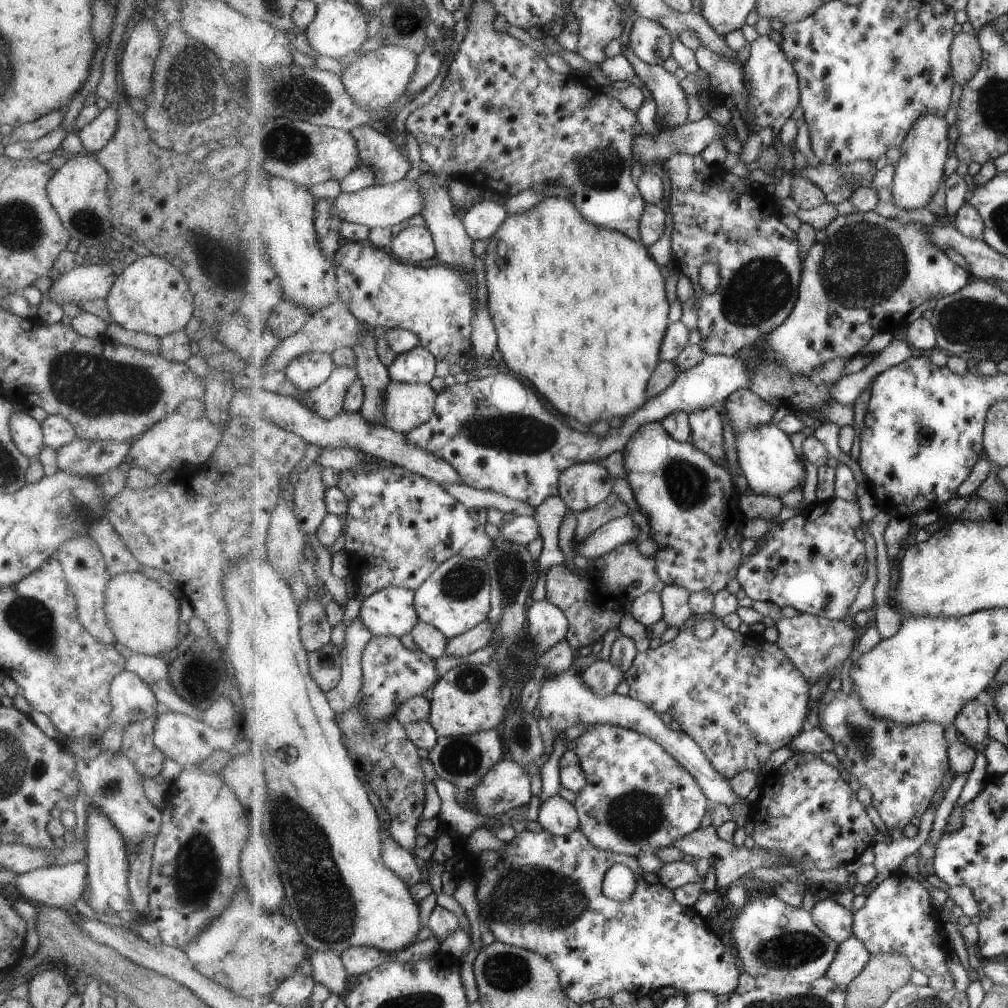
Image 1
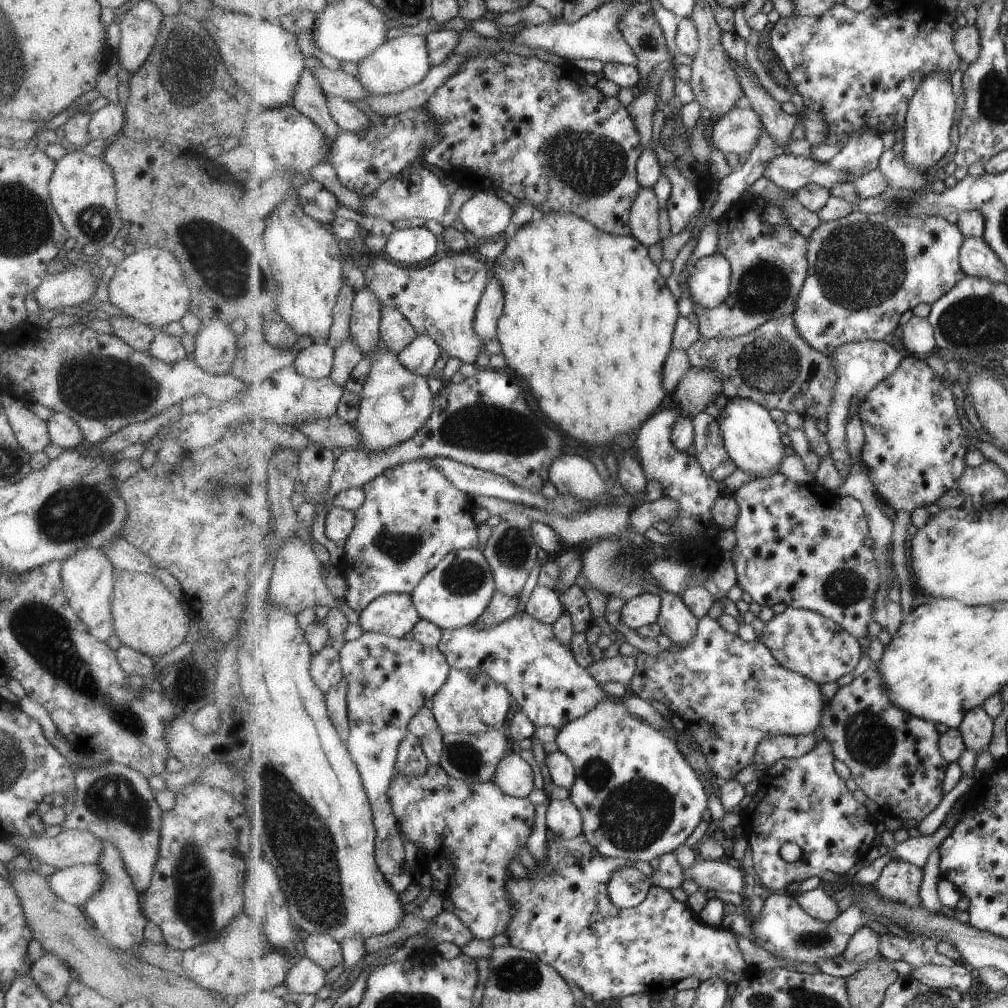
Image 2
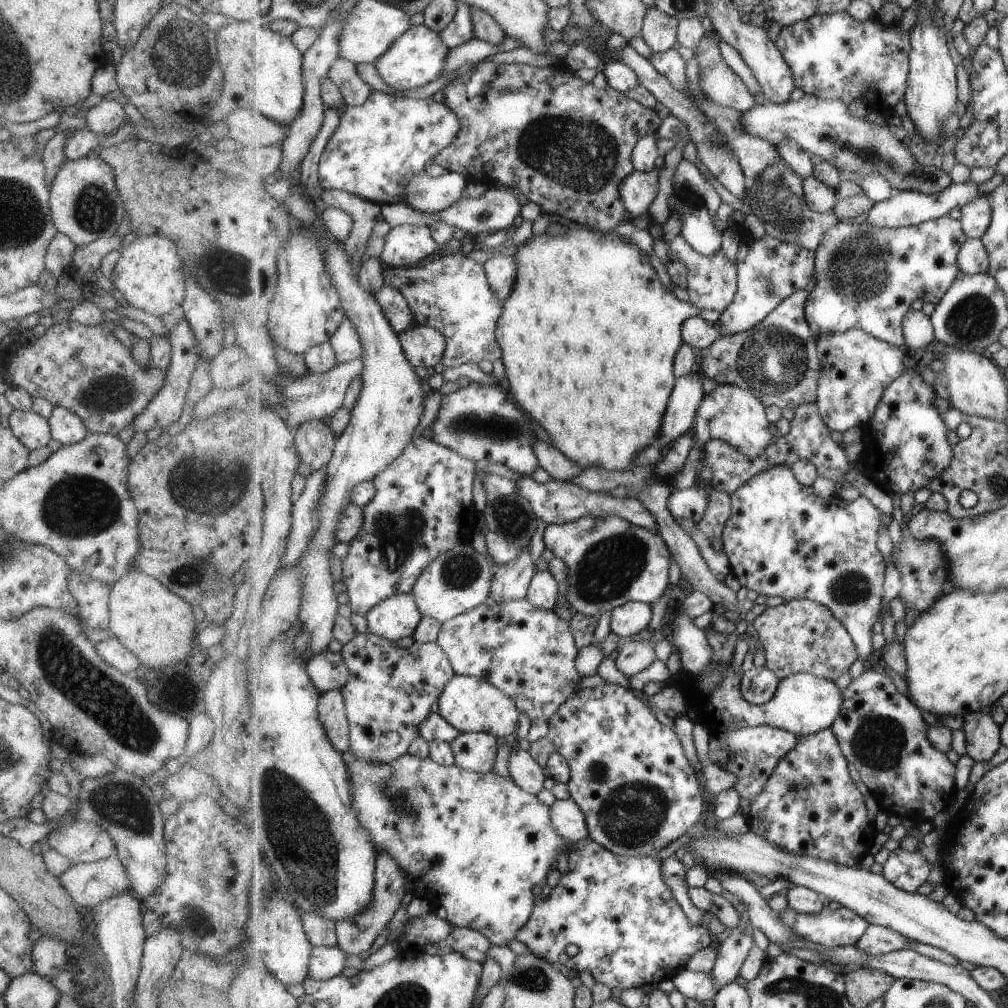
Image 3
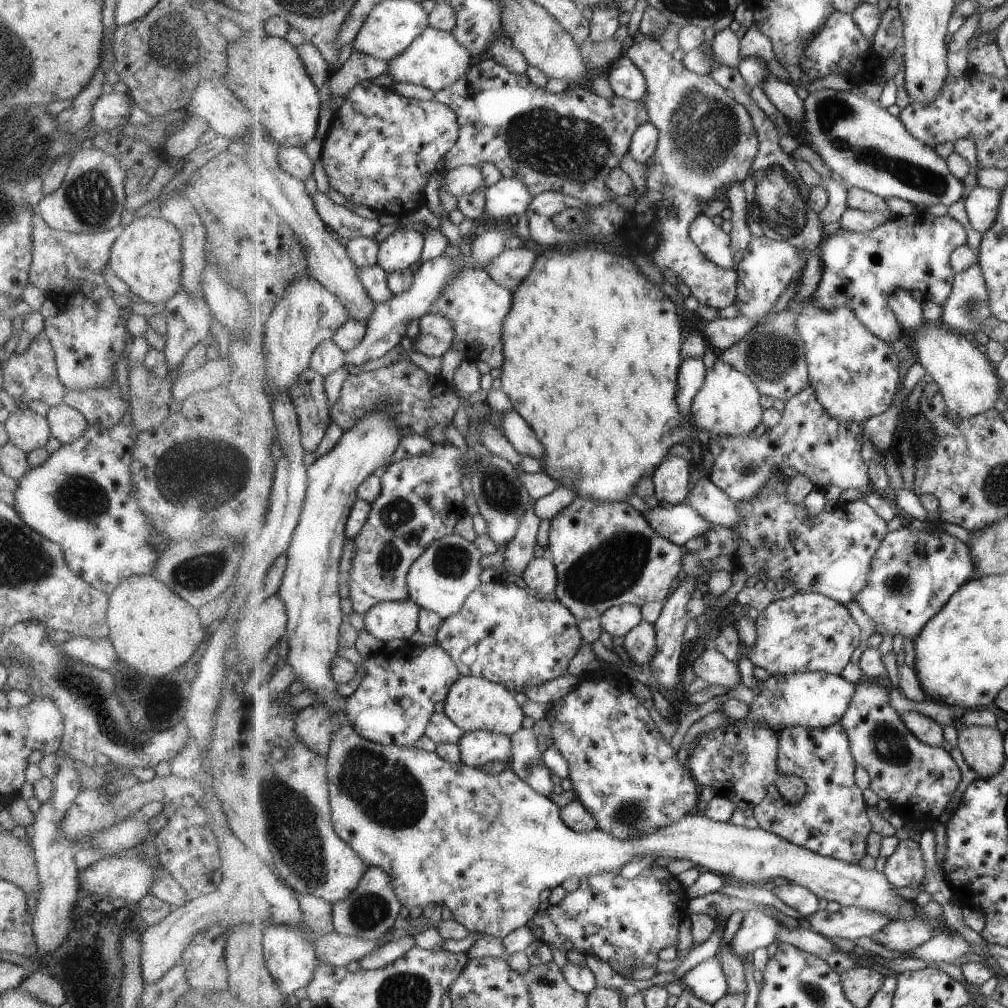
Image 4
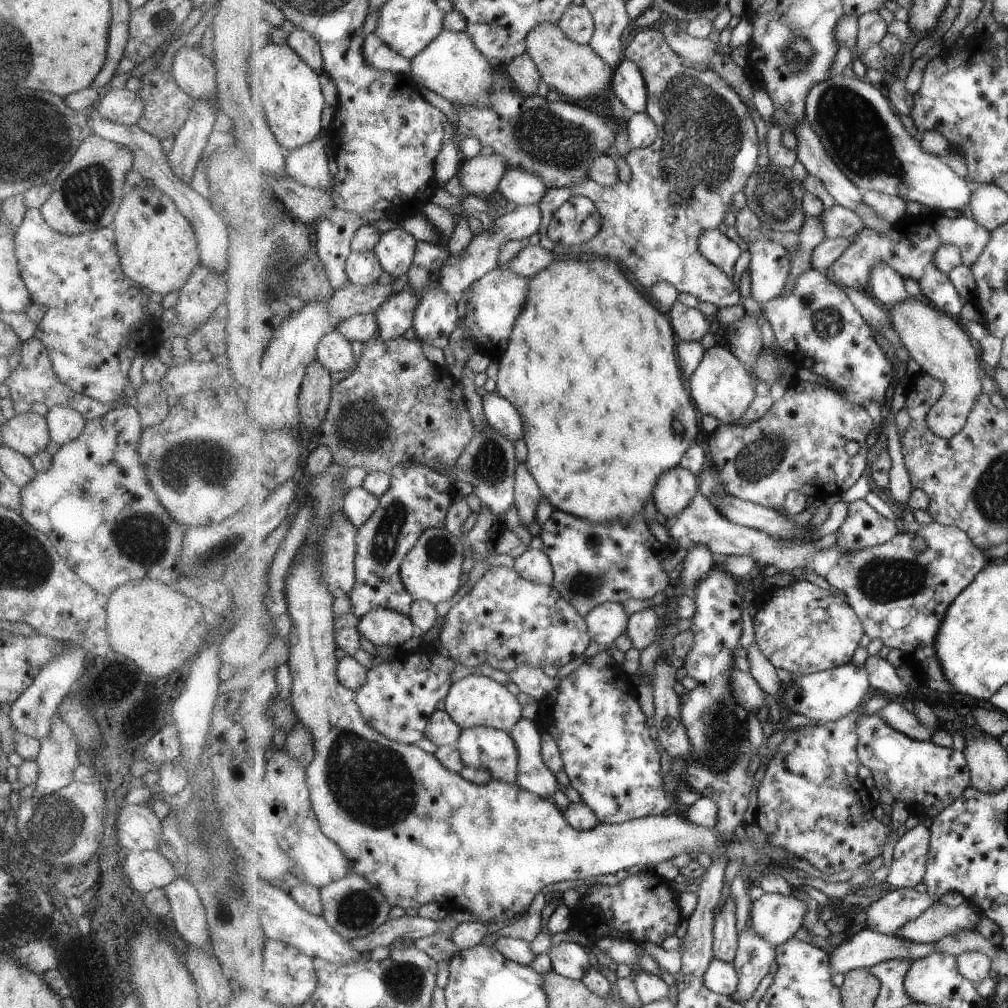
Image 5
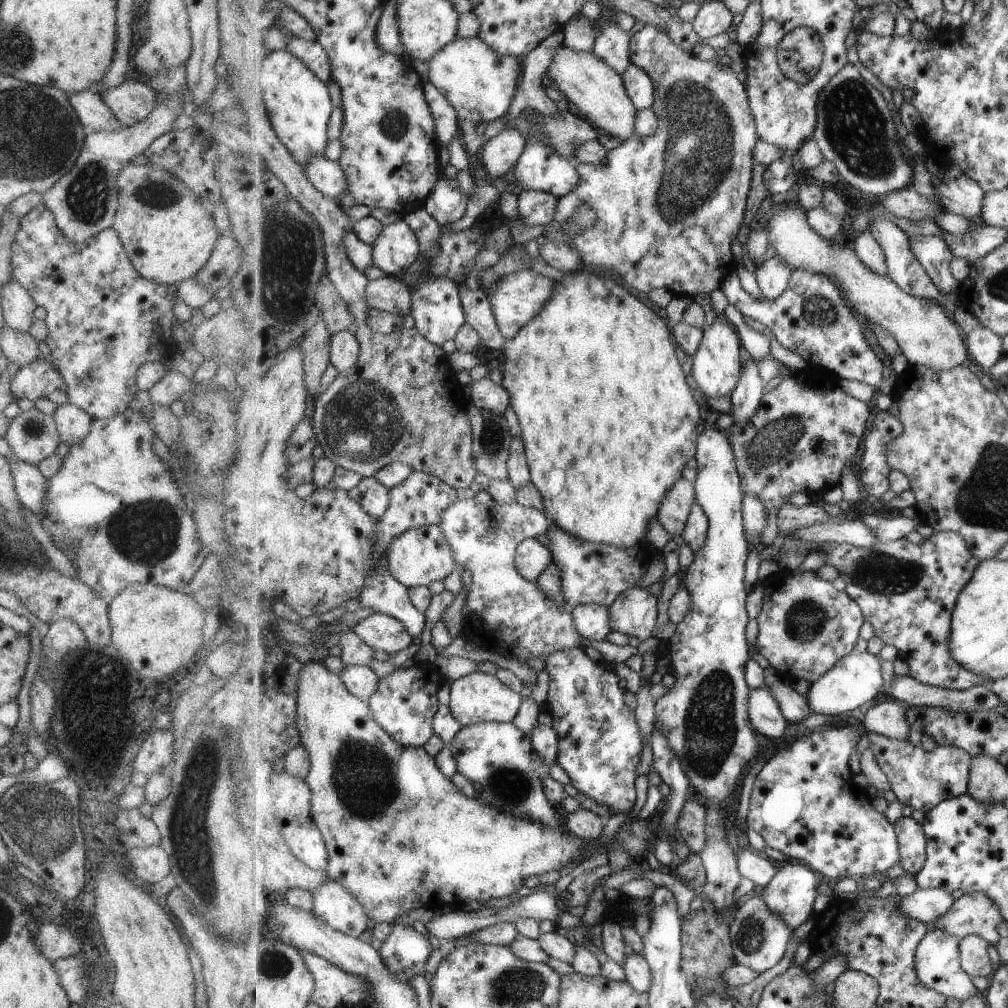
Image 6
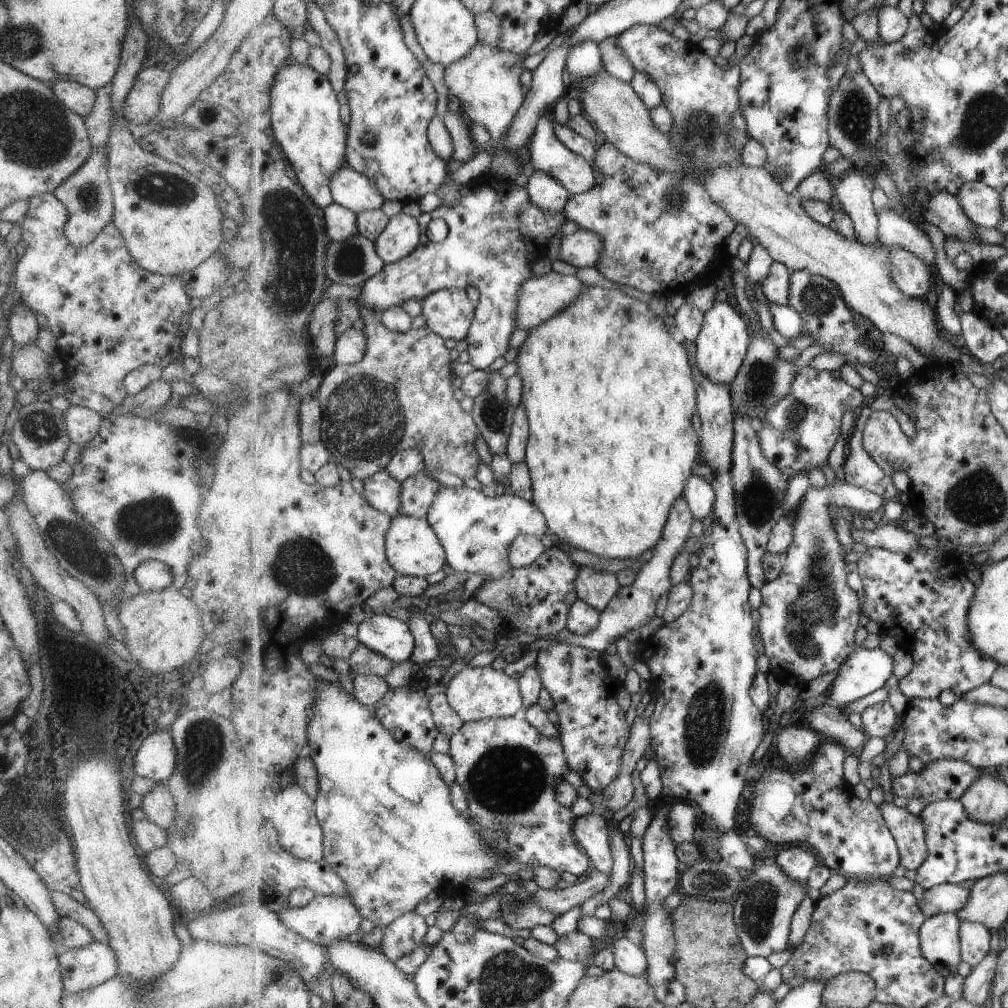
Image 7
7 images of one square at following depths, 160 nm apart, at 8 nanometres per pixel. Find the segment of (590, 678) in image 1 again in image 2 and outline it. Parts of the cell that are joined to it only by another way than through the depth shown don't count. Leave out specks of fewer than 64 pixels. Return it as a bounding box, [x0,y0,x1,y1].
[589,654,637,685]

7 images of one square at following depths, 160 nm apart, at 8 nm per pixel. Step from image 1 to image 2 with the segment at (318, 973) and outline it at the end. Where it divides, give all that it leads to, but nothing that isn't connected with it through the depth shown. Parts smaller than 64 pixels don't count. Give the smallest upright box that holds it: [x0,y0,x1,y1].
[303,934,344,971]

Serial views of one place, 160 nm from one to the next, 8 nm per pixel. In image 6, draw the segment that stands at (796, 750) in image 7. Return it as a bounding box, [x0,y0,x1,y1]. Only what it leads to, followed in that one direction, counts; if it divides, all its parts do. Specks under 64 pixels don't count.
[749,686,788,739]

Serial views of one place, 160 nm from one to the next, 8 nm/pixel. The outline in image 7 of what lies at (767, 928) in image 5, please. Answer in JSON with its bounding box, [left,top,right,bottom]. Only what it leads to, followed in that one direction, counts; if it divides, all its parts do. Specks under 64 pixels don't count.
[776,845,819,883]

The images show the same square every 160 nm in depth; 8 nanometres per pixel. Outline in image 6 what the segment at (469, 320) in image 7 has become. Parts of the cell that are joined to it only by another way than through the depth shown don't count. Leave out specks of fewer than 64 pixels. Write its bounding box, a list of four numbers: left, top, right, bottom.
[410,275,467,345]

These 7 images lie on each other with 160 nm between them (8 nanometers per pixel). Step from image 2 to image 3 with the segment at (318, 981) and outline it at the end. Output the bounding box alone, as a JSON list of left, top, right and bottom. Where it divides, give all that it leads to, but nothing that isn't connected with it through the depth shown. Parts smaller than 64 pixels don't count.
[308,946,347,981]

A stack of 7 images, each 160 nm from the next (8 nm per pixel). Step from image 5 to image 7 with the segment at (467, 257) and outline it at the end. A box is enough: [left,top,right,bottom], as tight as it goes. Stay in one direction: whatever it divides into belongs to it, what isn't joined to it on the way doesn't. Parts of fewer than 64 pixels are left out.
[526,170,571,215]

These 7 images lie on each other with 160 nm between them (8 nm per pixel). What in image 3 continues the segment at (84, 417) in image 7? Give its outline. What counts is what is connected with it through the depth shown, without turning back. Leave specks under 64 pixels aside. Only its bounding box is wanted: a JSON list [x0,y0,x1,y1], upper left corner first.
[47,407,89,445]

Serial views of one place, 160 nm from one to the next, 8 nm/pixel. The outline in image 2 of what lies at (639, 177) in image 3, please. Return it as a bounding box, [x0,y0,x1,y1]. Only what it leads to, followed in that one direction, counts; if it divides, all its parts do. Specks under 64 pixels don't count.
[631,187,661,246]

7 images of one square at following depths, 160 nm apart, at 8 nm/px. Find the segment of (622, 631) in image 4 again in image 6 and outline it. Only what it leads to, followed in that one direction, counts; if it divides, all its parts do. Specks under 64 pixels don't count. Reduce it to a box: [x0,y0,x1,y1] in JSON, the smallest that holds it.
[572,603,613,641]

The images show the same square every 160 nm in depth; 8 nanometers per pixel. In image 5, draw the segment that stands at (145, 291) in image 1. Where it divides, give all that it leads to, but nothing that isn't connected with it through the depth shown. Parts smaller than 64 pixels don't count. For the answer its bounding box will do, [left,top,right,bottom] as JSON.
[111,185,198,296]

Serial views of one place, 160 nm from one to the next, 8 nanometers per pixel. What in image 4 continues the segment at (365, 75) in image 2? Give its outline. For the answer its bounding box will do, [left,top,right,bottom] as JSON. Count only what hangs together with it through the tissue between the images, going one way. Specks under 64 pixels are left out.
[388,25,473,94]

